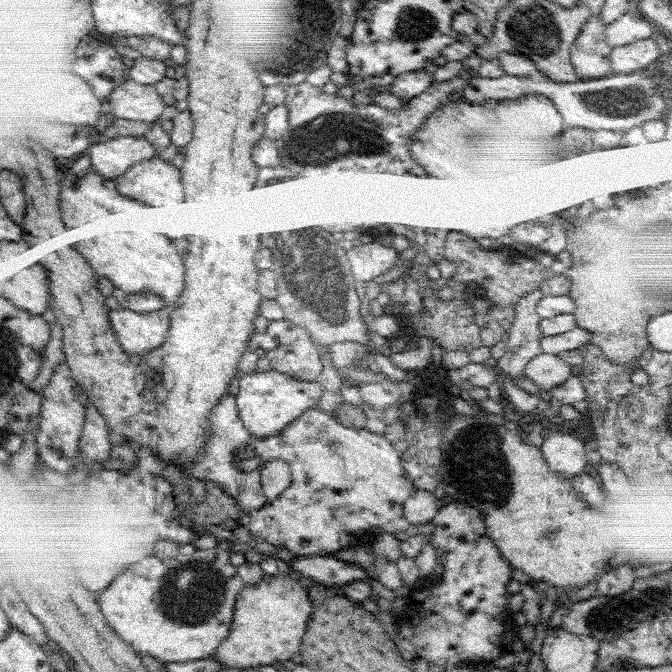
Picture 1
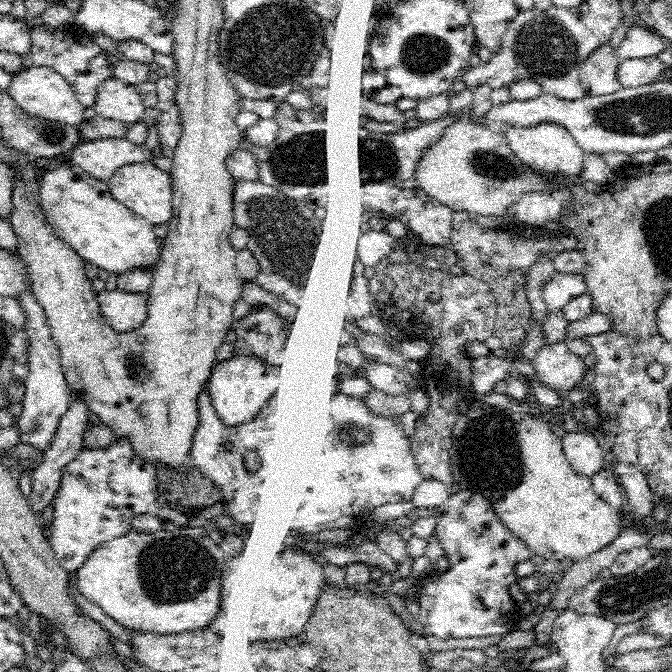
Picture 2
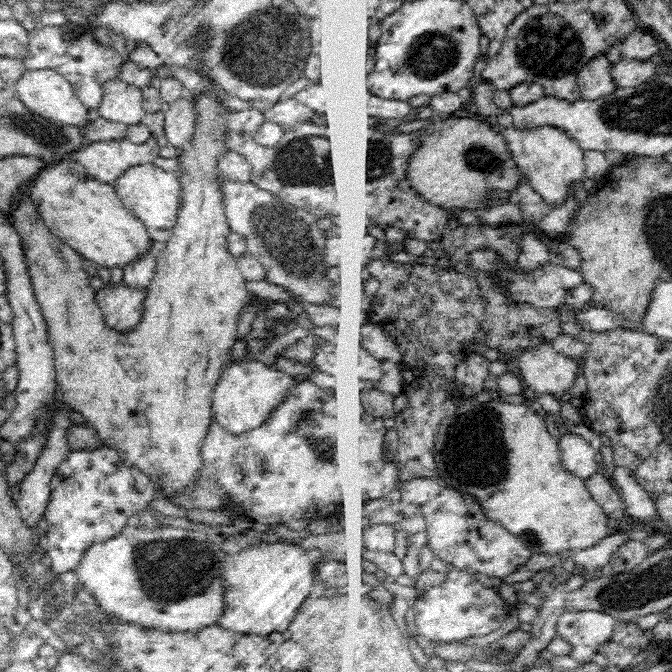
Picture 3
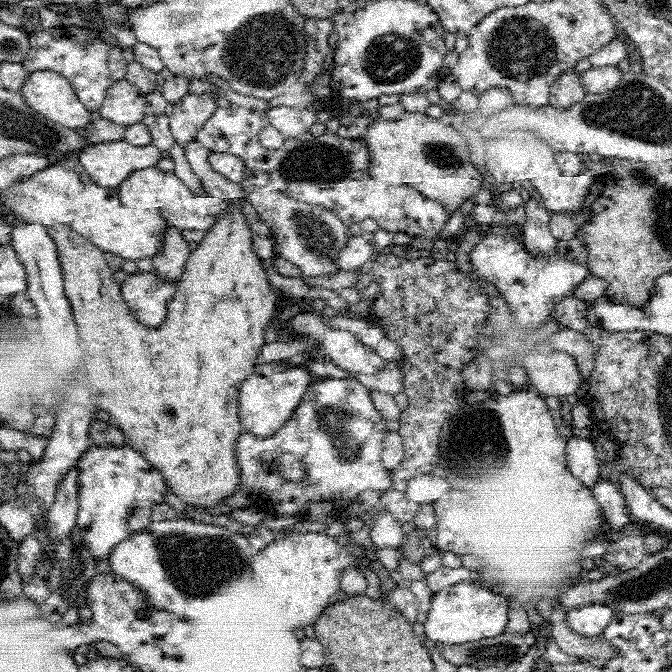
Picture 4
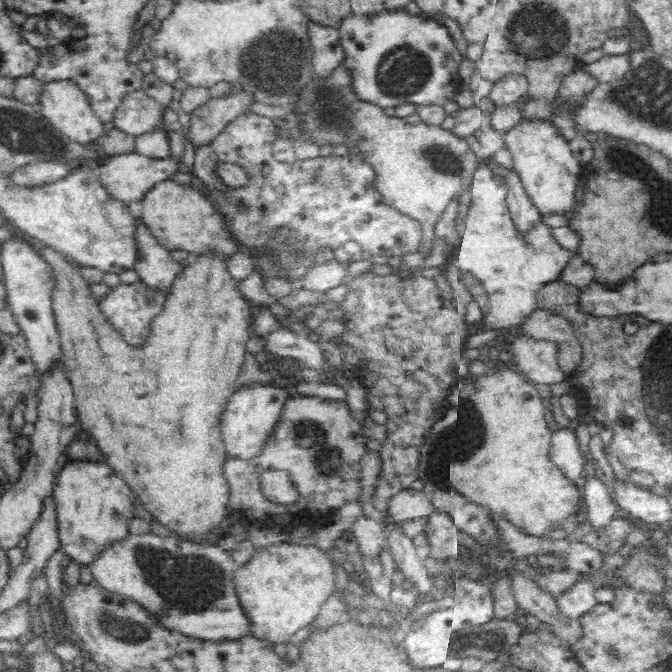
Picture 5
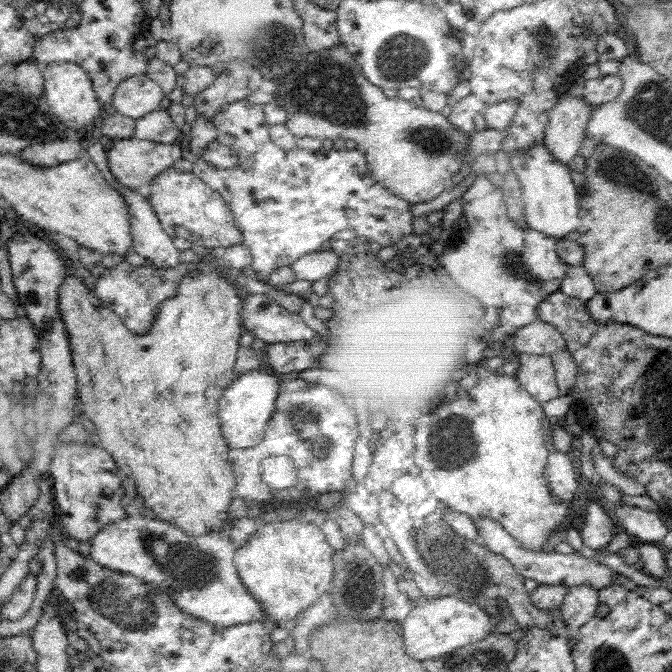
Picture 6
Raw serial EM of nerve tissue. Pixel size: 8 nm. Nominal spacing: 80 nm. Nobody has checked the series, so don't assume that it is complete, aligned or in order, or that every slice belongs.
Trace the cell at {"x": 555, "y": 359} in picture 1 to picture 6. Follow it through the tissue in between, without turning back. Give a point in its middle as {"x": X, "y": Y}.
{"x": 537, "y": 375}

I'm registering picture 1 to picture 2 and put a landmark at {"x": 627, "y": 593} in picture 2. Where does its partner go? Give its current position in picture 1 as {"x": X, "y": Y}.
{"x": 615, "y": 612}

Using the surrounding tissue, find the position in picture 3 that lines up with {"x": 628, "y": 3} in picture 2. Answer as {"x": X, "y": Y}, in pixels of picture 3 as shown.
{"x": 628, "y": 1}

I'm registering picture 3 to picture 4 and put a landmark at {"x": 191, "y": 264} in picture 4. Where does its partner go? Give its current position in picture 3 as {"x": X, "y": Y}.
{"x": 162, "y": 266}

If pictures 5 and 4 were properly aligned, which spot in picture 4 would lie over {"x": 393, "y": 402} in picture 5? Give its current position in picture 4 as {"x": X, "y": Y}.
{"x": 409, "y": 385}

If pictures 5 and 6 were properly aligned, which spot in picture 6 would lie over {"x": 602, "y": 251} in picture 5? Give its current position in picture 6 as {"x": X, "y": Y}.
{"x": 601, "y": 266}

